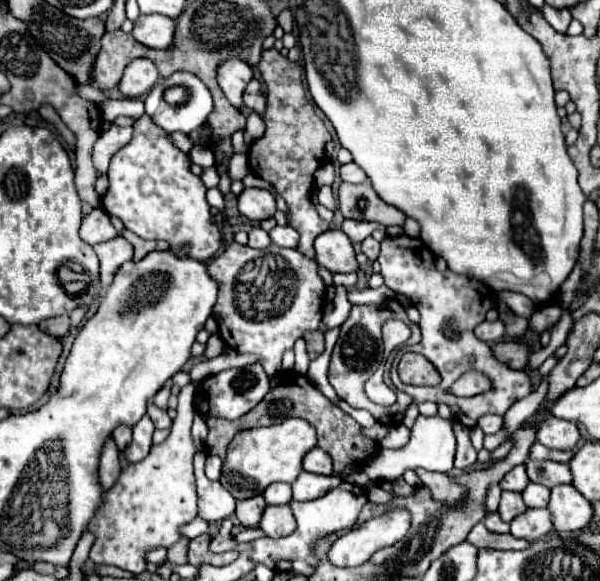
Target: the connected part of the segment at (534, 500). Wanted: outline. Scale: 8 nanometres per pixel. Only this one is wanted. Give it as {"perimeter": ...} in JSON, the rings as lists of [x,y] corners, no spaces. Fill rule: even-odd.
{"perimeter":[[[529,483],[521,495],[527,507],[547,507],[549,503],[549,489],[537,483]]]}

